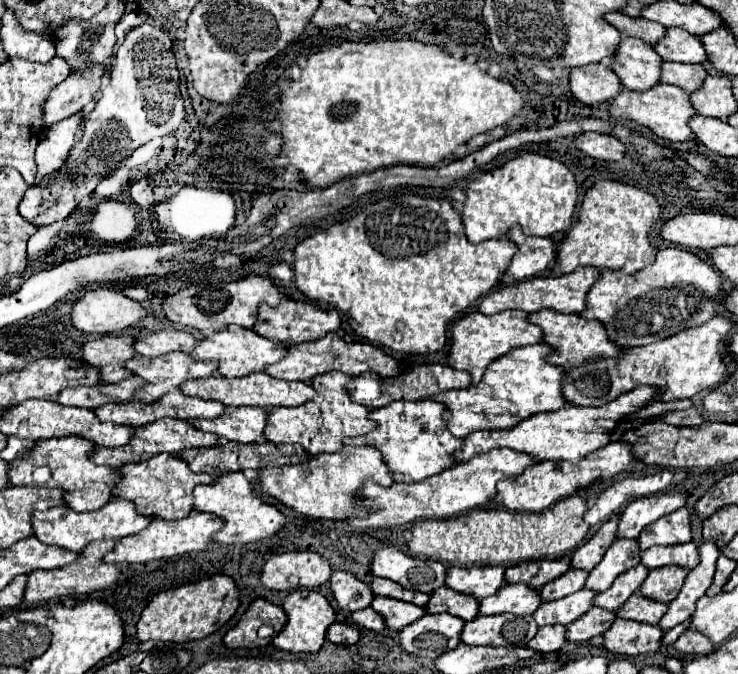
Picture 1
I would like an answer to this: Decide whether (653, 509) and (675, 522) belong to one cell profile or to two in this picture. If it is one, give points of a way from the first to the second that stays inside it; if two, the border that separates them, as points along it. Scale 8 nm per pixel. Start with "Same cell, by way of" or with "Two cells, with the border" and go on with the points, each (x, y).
Two cells, with the border (638, 540), (640, 533), (645, 528), (648, 528), (648, 525), (655, 524), (662, 517), (685, 507)

